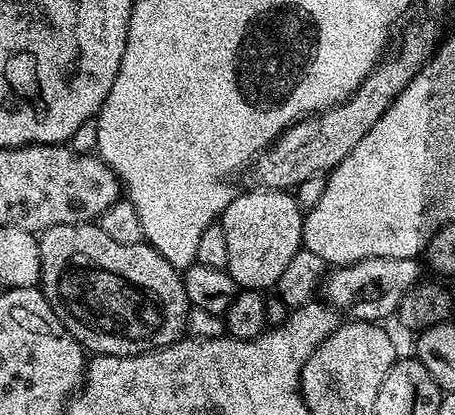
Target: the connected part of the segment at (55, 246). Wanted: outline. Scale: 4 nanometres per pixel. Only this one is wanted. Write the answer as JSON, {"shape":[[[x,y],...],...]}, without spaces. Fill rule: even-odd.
{"shape":[[[96,223],[60,224],[44,229],[40,233],[39,254],[41,255],[41,278],[39,281],[41,291],[45,293],[51,310],[55,310],[59,322],[63,322],[63,326],[67,326],[69,333],[81,343],[82,348],[90,353],[99,356],[138,356],[141,352],[154,352],[156,348],[165,348],[168,344],[173,344],[182,339],[184,332],[181,331],[184,330],[185,323],[189,320],[189,312],[191,313],[185,281],[182,273],[175,266],[171,266],[171,262],[167,262],[167,258],[163,258],[163,254],[159,254],[159,250],[155,250],[149,243],[142,242],[135,246],[119,246],[119,242],[107,238],[107,234],[103,234],[103,230]]]}

